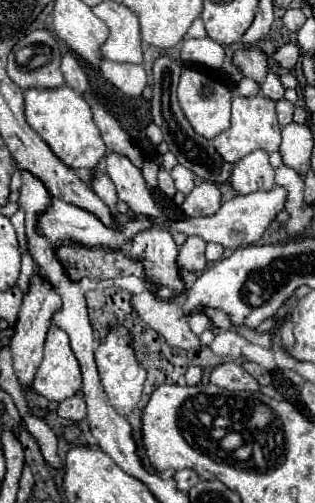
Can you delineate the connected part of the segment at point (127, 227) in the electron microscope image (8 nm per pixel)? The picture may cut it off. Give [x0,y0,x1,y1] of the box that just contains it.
[36,200,148,248]

